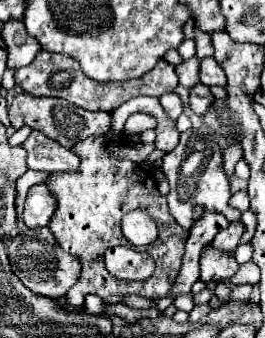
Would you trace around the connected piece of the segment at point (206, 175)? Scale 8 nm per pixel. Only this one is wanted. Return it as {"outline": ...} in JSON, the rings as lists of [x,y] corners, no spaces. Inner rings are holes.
{"outline":[[[190,128],[182,134],[180,144],[168,152],[162,160],[162,170],[168,178],[170,184],[170,194],[168,194],[168,208],[170,214],[174,214],[174,220],[190,232],[194,224],[194,206],[202,204],[206,210],[216,210],[222,212],[230,220],[240,220],[240,212],[236,208],[228,206],[230,200],[230,182],[224,172],[224,160],[222,160],[222,150],[212,134],[206,134],[198,128]]]}

